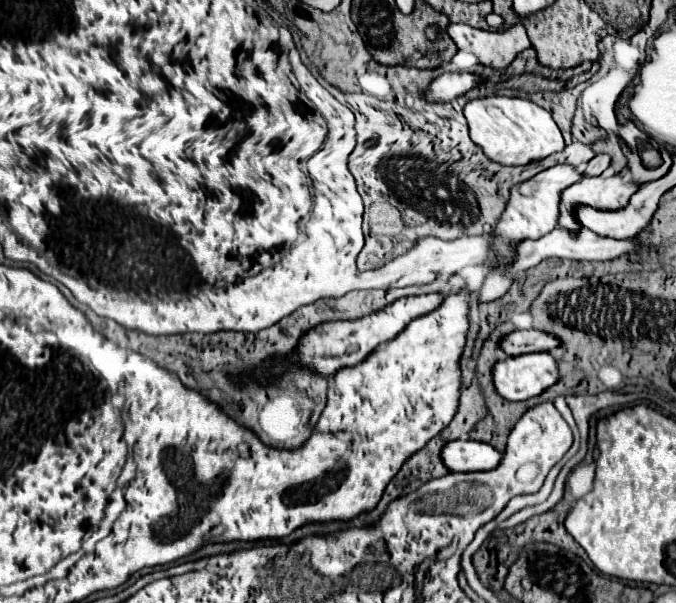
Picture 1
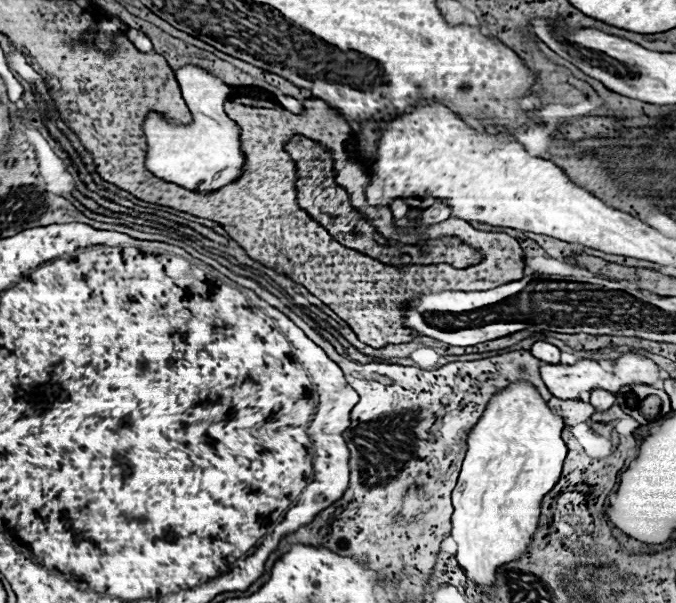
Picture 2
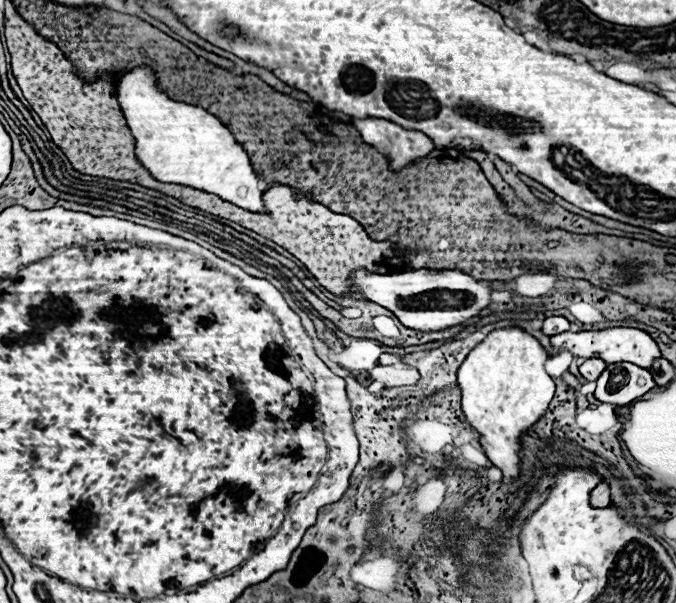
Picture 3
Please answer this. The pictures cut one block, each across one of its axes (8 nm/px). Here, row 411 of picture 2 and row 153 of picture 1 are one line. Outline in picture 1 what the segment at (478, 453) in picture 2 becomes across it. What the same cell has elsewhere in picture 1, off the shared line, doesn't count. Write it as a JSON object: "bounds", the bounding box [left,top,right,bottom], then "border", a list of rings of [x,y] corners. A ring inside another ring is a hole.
{"bounds":[464,96,564,166],"border":[[[490,96],[482,100],[470,100],[464,106],[470,138],[486,152],[486,156],[504,166],[520,166],[534,160],[542,160],[554,152],[564,150],[564,138],[552,114],[532,100]]]}

